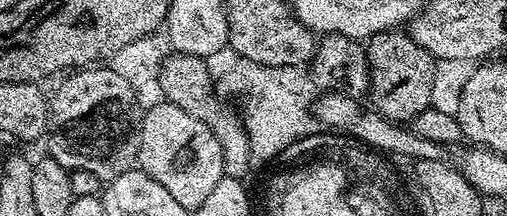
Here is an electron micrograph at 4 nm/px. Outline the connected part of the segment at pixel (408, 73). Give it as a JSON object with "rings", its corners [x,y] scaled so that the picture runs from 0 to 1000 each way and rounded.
{"rings":[[[765,144],[734,162],[720,222],[732,315],[728,468],[740,519],[781,569],[811,569],[830,514],[852,500],[862,287],[838,218],[815,199],[805,148]]]}

